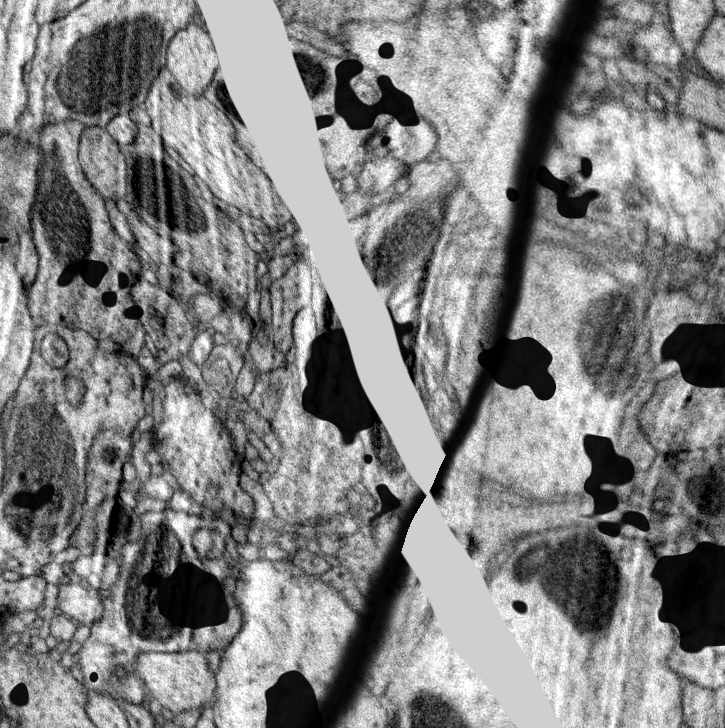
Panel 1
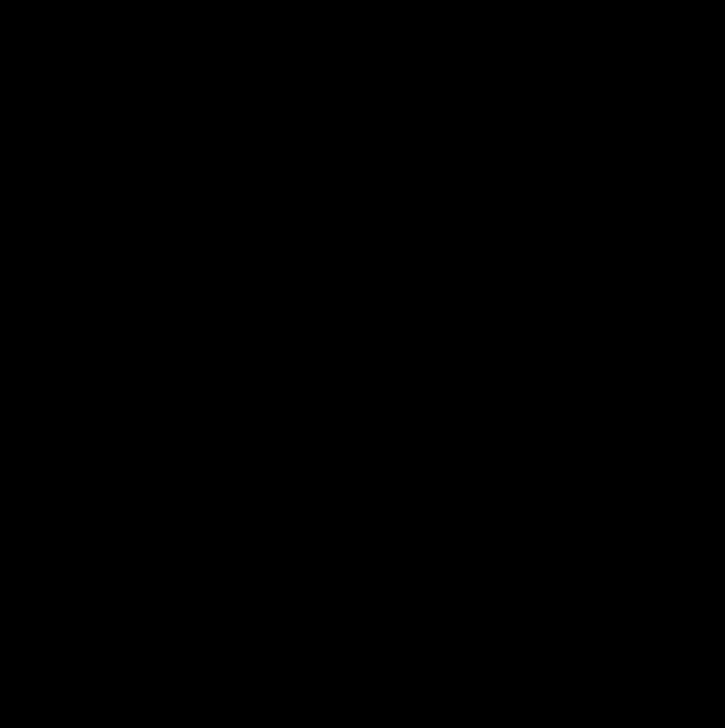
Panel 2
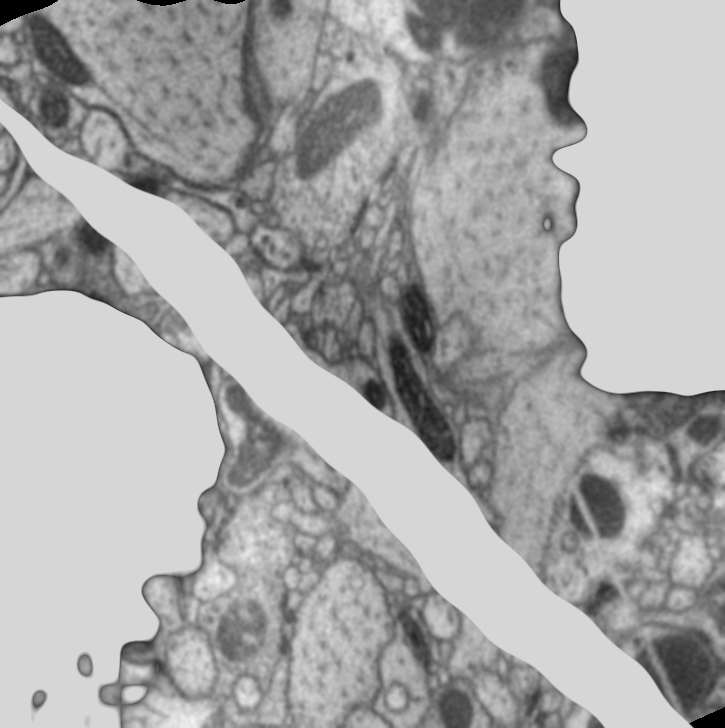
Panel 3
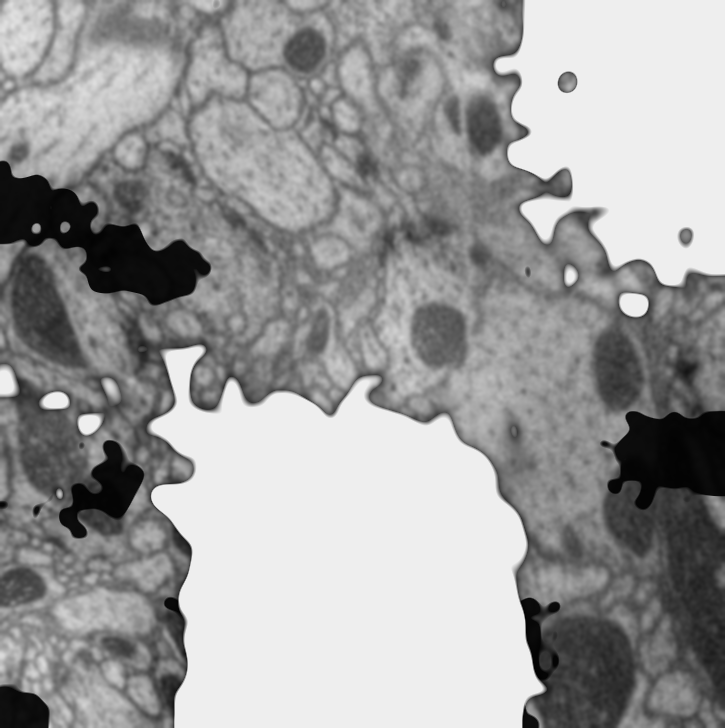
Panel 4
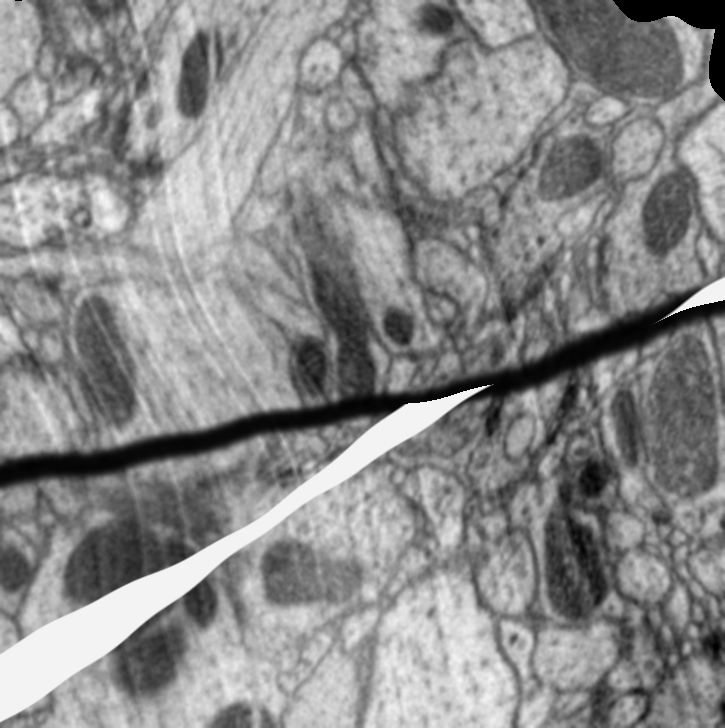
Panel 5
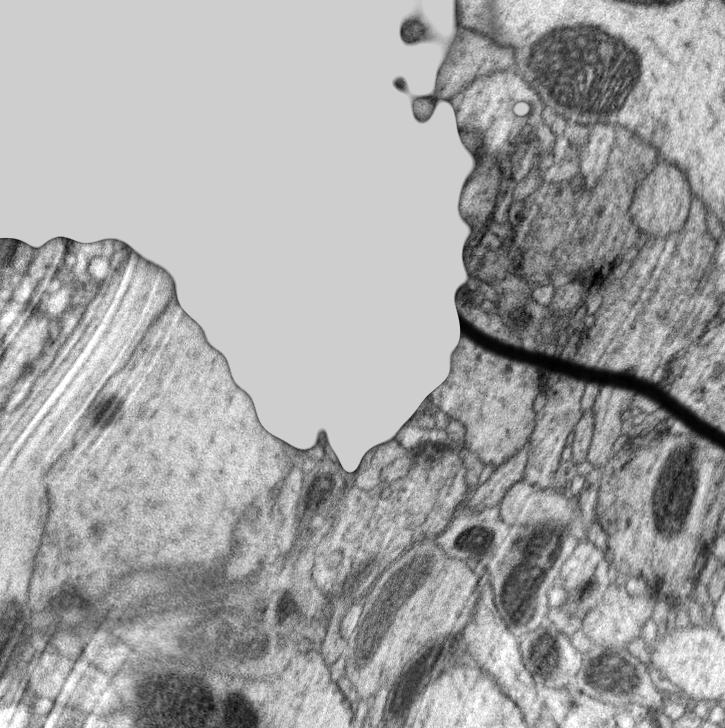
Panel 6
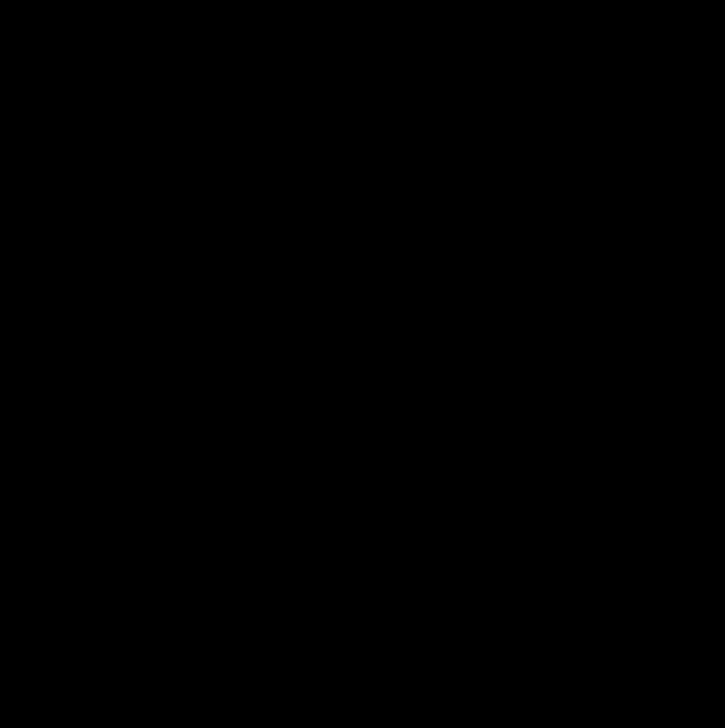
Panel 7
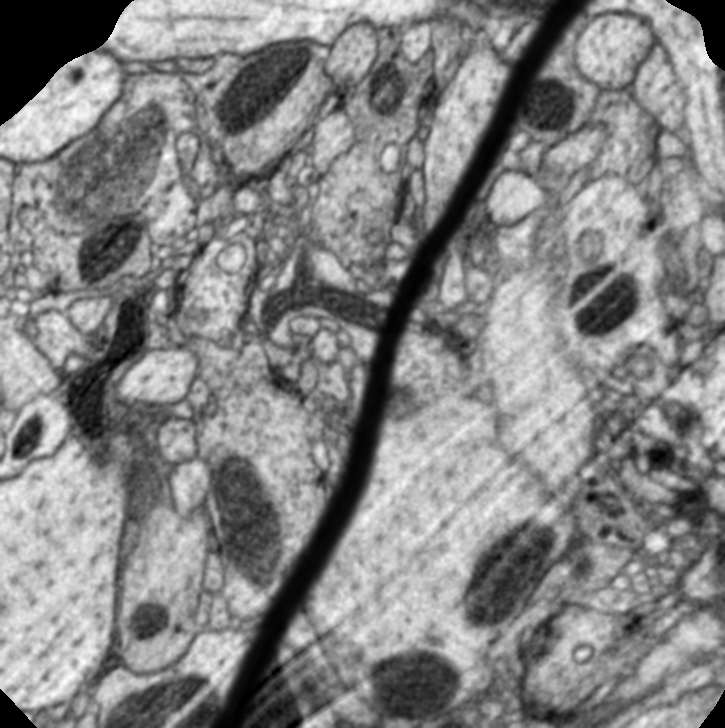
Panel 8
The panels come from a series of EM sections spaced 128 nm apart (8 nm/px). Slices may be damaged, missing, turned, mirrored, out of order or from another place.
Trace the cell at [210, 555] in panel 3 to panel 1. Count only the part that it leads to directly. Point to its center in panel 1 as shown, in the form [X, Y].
[160, 249]

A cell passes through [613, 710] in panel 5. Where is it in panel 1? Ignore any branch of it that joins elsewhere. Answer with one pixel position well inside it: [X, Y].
[104, 711]

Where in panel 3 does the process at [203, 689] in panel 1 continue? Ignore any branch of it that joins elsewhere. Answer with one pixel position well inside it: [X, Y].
[37, 211]

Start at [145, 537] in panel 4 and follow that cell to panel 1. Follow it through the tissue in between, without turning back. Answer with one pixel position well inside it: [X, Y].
[100, 570]

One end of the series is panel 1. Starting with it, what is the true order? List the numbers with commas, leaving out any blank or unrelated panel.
1, 5, 3, 8, 4, 6

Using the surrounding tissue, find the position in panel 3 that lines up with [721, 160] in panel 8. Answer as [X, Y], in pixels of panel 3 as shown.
[637, 644]

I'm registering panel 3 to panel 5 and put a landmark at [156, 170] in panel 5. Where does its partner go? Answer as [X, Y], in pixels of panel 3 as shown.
[613, 437]

